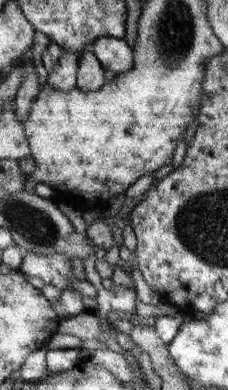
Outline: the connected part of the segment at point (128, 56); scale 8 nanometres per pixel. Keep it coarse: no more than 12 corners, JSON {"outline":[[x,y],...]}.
{"outline":[[100,36],[90,50],[116,74],[134,66],[130,40]]}

